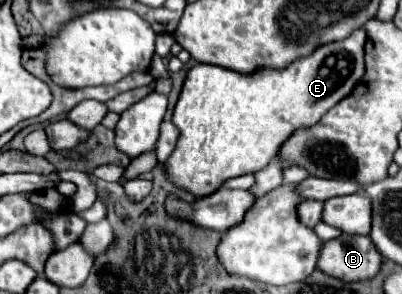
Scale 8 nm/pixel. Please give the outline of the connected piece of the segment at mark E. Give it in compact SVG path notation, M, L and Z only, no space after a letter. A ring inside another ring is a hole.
M360 28L352 32L346 40L320 46L310 56L292 62L284 70L262 68L254 74L238 74L224 70L220 66L196 64L188 70L182 94L174 108L172 122L180 130L178 144L172 156L162 164L166 178L196 198L214 194L228 178L254 174L268 166L268 162L278 154L280 146L300 128L314 126L336 102L346 98L356 82L364 76L364 42L366 32Z

